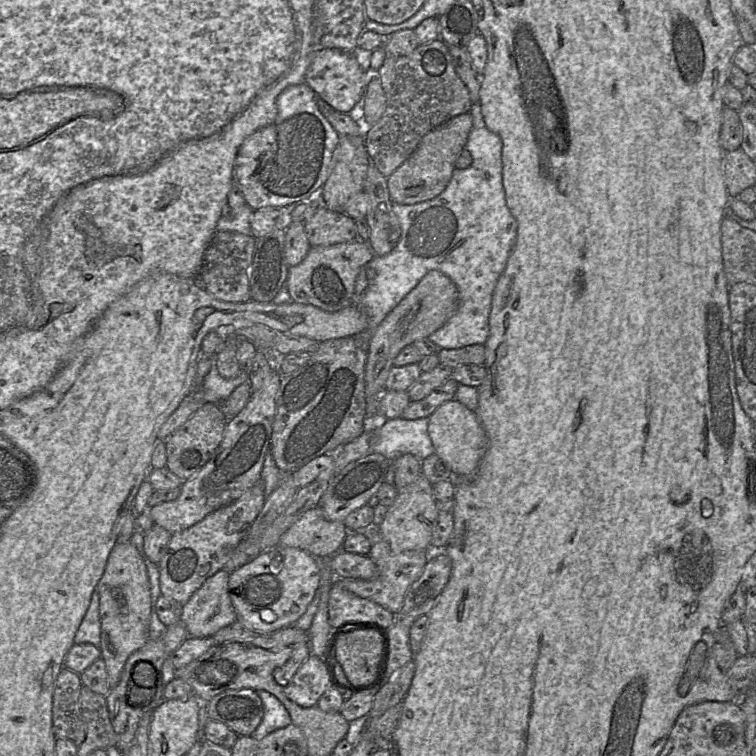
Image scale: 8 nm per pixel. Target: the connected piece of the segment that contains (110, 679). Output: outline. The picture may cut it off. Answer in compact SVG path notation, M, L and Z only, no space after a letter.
M131 541L115 543L112 548L97 590L101 624L101 658L105 662L107 683L113 688L119 682L127 658L149 639L151 595L147 568Z

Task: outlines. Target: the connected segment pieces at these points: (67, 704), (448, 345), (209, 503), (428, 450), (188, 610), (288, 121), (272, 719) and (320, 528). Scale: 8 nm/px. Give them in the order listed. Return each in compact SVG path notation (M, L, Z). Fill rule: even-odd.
M62 667L55 683L52 704L55 738L70 740L77 748L85 739L85 723L79 707L82 687L79 675Z
M472 103L471 110L469 113L472 116L472 129L469 133L465 149L472 156L472 164L466 169L455 168L452 173L451 179L447 184L446 188L443 192L441 192L437 197L426 200L423 202L419 202L412 205L402 205L393 203L392 209L396 214L400 227L401 227L401 236L400 239L395 246L395 248L385 256L374 256L372 260L370 260L367 264L363 265L362 268L372 268L376 271L376 277L372 280L369 280L369 284L367 289L360 295L358 295L355 299L355 304L358 308L366 315L368 326L365 331L366 336L366 348L368 351L368 341L370 340L370 336L376 327L383 321L383 319L400 303L400 301L414 288L417 286L419 281L426 275L430 270L438 270L445 274L450 280L455 284L458 290L458 308L455 314L438 330L433 332L428 339L432 341L435 345L437 345L440 349L456 349L462 348L469 345L484 344L489 336L489 315L491 311L491 303L492 303L492 295L493 291L496 287L497 281L506 268L508 258L513 250L515 245L515 241L517 239L517 222L514 216L511 214L505 198L505 191L503 187L503 179L502 179L502 140L496 133L489 130L485 124L480 103Z
M272 370L260 389L251 393L240 413L228 420L222 441L211 459L190 479L183 481L180 495L173 501L159 503L147 509L155 524L171 534L198 523L211 512L240 498L261 481L266 453L270 450L272 425L276 415L276 394L282 375Z
M429 417L408 420L404 418L379 419L378 424L369 424L373 426L373 436L371 439L372 453L379 453L390 461L394 461L404 454L412 454L419 460L435 454L435 449L428 433Z
M220 569L206 579L182 606L180 621L191 637L212 637L218 630L237 621L229 595L230 573Z
M307 84L288 86L278 96L276 104L277 115L273 123L244 140L234 163L234 183L246 205L254 211L297 204L317 195L330 174L333 154L340 140L340 135L320 112L316 93Z
M258 690L257 693L263 703L264 715L251 736L262 739L269 733L288 726L292 720L284 704L275 695L266 690Z
M316 506L303 513L281 536L279 545L303 549L315 558L331 558L342 550L348 533L343 522L328 520Z

